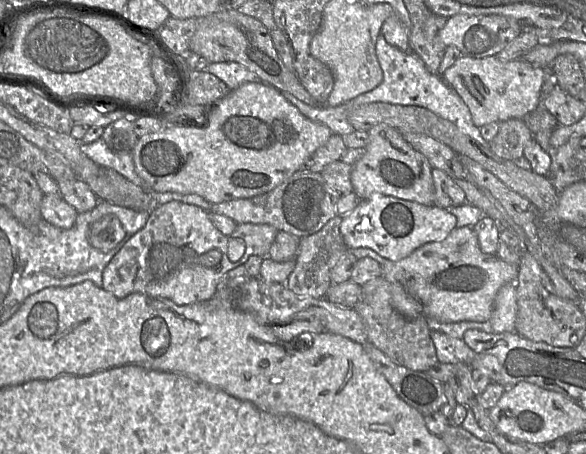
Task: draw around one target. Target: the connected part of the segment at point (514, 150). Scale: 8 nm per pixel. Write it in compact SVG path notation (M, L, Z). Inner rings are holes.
M509 119L500 123L496 136L488 142L490 150L499 158L513 161L523 156L525 147L534 140L534 135L523 119Z

